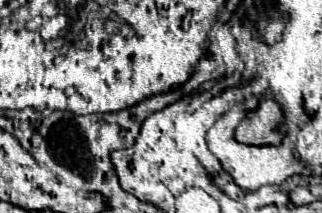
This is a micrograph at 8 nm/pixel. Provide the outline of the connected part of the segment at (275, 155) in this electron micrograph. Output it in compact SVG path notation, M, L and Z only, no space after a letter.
M256 97L248 99L244 105L232 105L228 109L228 113L214 123L214 127L208 131L208 137L206 137L208 149L220 159L222 167L232 175L234 183L242 189L248 189L248 191L256 191L262 185L280 185L290 175L301 175L302 166L300 161L299 164L292 161L288 141L284 141L280 147L252 147L252 145L240 145L238 141L234 141L234 127L238 125L238 121L242 121L246 111L256 109L256 105L258 105Z

